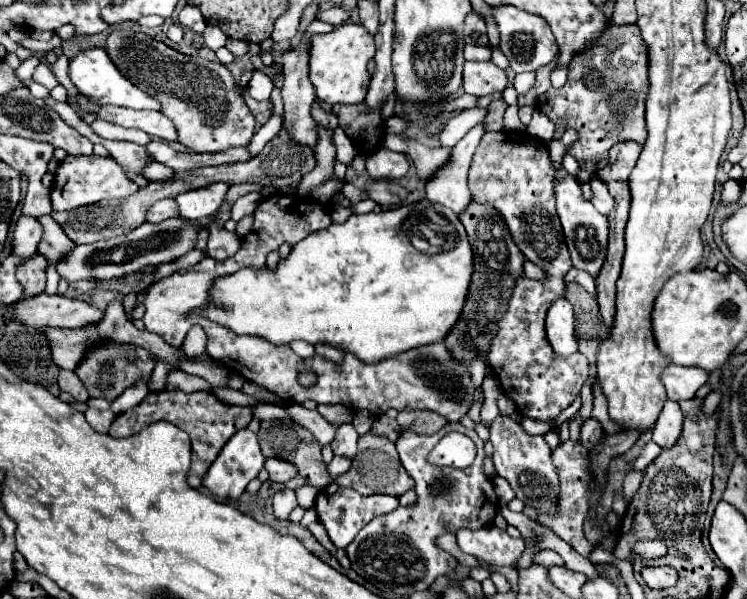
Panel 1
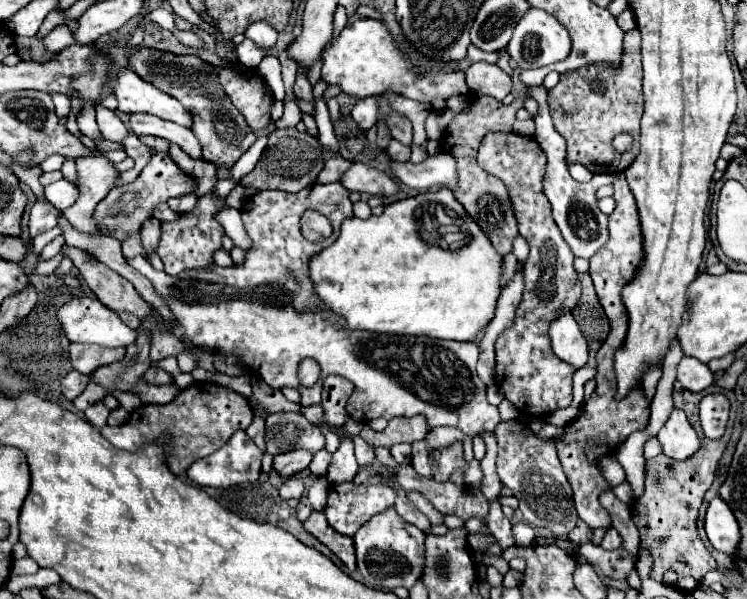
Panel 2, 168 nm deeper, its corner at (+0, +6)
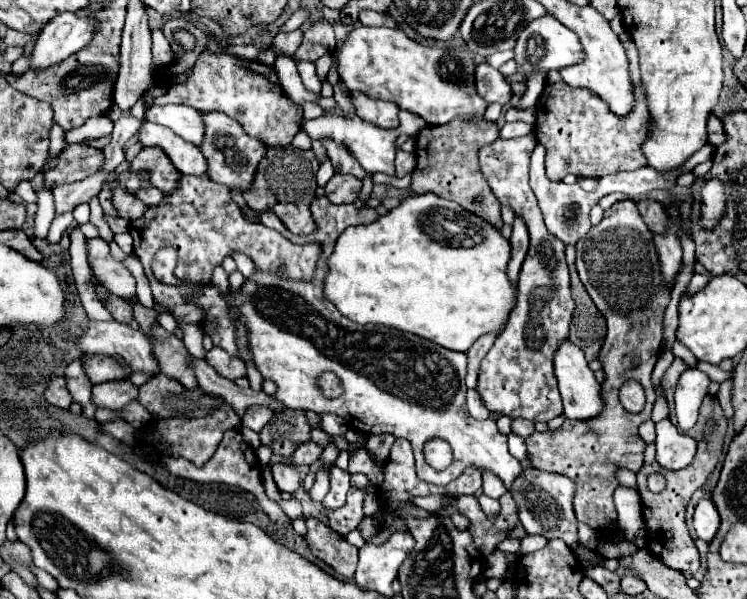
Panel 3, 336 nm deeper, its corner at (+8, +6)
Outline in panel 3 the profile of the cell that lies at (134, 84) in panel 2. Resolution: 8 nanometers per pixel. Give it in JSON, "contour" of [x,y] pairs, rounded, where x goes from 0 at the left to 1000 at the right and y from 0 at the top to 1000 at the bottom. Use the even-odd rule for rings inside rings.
{"contour":[[[199,175],[194,199],[226,212],[232,222],[253,239],[266,242],[272,235],[272,205],[266,185],[250,175]]]}

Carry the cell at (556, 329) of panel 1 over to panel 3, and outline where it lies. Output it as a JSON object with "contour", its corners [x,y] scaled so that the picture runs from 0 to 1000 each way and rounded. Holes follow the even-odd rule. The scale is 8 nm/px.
{"contour":[[[762,566],[759,569],[751,569],[751,576],[746,579],[743,586],[743,626],[748,633],[748,653],[751,653],[751,663],[754,663],[754,693],[759,699],[791,699],[797,696],[802,686],[805,686],[805,643],[799,639],[794,619],[788,616],[786,603],[783,603],[783,593],[780,586],[767,576]]]}

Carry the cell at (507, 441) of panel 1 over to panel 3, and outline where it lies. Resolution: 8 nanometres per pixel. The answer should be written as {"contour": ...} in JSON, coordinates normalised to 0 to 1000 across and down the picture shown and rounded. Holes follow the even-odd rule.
{"contour":[[[716,780],[700,783],[700,790],[687,803],[681,816],[684,830],[692,840],[692,856],[695,870],[700,873],[705,890],[727,893],[732,900],[754,900],[764,917],[772,910],[772,866],[767,856],[767,823],[770,823],[770,806],[751,793],[751,790],[732,790]]]}

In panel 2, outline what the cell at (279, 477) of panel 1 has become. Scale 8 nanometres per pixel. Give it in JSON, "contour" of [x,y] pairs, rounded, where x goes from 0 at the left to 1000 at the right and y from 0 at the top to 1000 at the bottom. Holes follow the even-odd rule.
{"contour":[[[390,753],[390,756],[376,756],[376,760],[368,760],[368,770],[365,770],[365,783],[376,793],[376,796],[392,796],[398,793],[400,786],[411,783],[414,773],[419,766],[419,756],[411,756],[411,753]]]}

